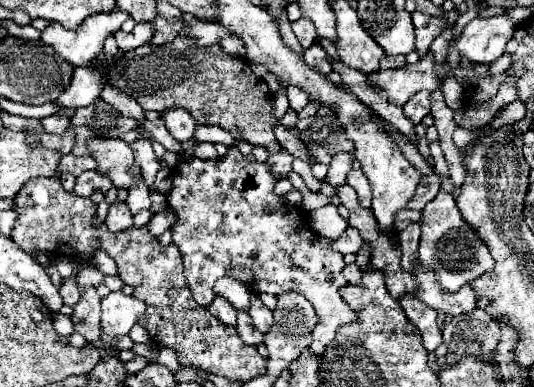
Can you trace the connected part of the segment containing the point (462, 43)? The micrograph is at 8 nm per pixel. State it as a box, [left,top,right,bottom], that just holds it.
[455,16,517,64]

